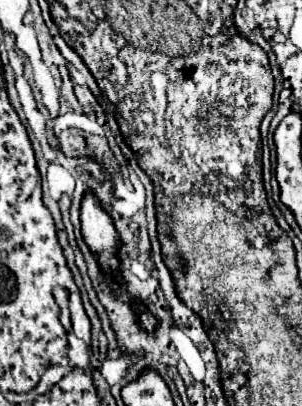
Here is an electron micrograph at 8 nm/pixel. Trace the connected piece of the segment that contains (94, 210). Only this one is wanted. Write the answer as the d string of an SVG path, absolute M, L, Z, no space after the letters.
M91 192L85 194L81 204L81 224L85 242L97 254L103 270L113 270L119 264L117 230Z

